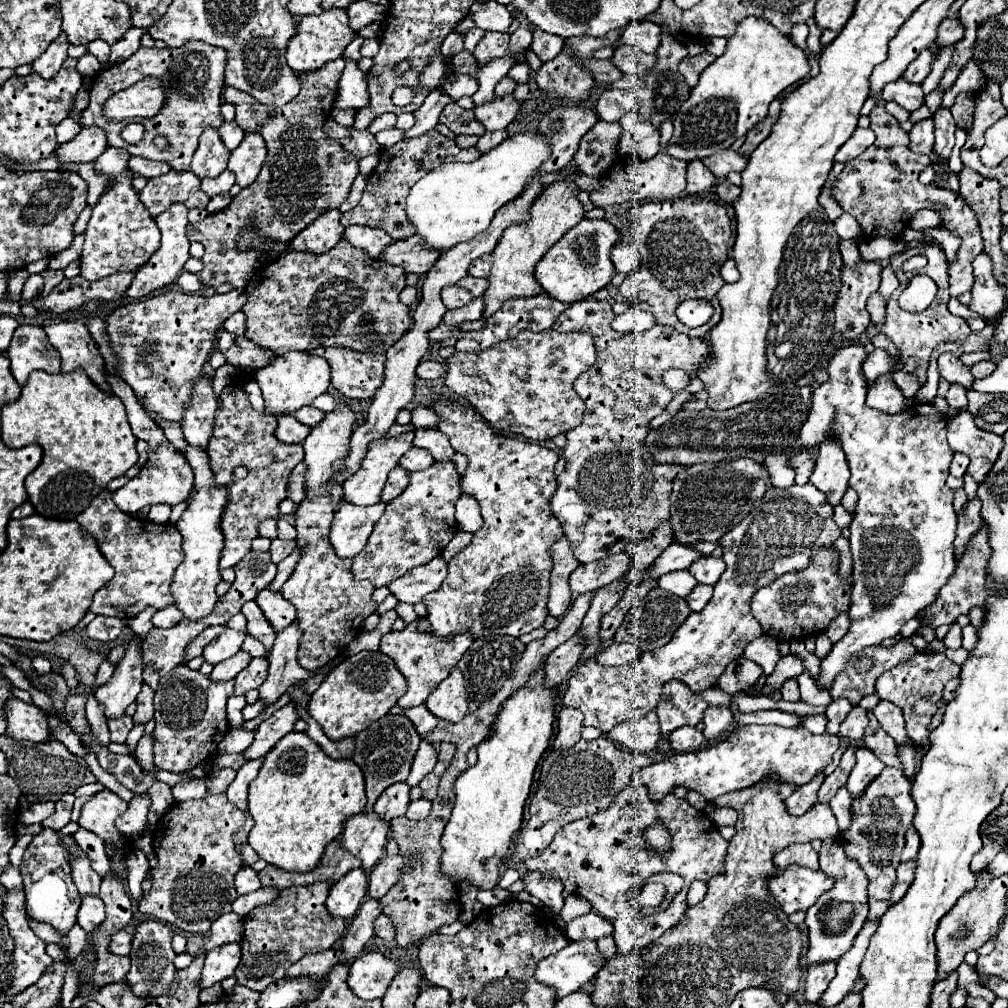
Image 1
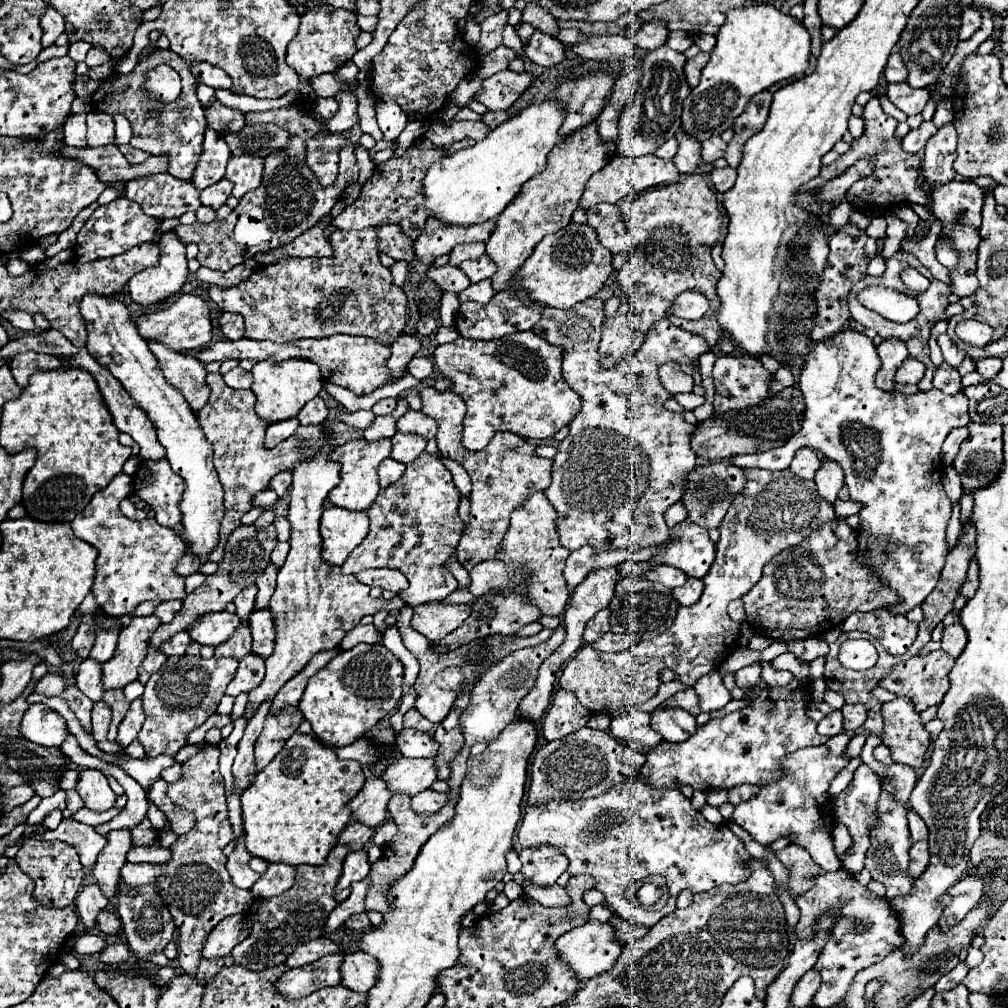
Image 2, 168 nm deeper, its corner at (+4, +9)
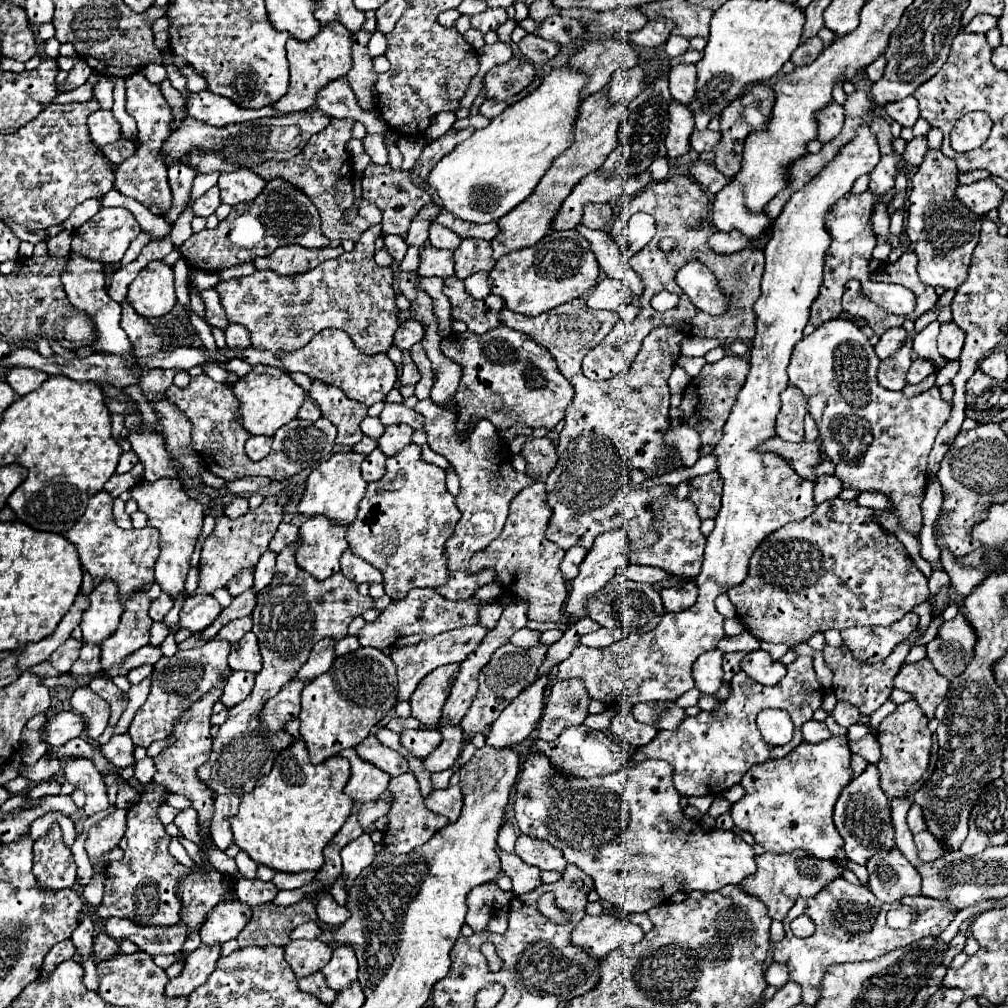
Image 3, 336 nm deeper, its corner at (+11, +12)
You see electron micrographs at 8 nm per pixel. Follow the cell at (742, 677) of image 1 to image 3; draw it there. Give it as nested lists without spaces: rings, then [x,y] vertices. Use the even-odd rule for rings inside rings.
[[[797,658],[787,666],[787,674],[777,686],[763,686],[745,672],[737,672],[731,680],[731,692],[713,712],[699,712],[697,716],[687,716],[677,730],[661,730],[649,744],[637,748],[633,760],[643,762],[649,758],[665,760],[675,766],[675,788],[683,796],[705,796],[723,794],[727,788],[741,782],[745,772],[767,760],[787,756],[801,740],[801,726],[813,718],[813,712],[821,708],[823,688],[815,676],[813,660]],[[763,708],[785,708],[795,724],[795,734],[785,746],[771,746],[763,740],[755,718]]]

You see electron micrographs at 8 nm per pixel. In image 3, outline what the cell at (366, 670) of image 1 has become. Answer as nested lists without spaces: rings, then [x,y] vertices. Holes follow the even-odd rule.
[[[359,648],[333,662],[331,670],[317,676],[301,692],[299,734],[305,742],[311,762],[321,764],[337,756],[343,748],[355,748],[375,724],[397,702],[397,674],[393,660],[375,648]]]

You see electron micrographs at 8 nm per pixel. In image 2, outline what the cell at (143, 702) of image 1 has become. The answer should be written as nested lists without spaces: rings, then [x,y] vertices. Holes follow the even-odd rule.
[[[138,697],[138,699],[134,699],[134,701],[130,703],[130,709],[128,709],[124,721],[120,723],[118,739],[116,739],[116,741],[118,741],[120,745],[124,745],[124,747],[130,745],[130,743],[138,737],[138,731],[140,731],[142,723],[144,723],[144,709],[142,709],[142,699]]]

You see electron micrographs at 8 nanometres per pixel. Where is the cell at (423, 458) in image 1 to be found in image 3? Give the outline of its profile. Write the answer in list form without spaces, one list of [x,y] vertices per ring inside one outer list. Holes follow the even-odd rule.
[[[393,424],[385,430],[385,434],[379,438],[379,448],[387,454],[393,456],[397,454],[397,450],[405,448],[407,444],[411,444],[411,434],[413,428],[405,426],[405,424]]]

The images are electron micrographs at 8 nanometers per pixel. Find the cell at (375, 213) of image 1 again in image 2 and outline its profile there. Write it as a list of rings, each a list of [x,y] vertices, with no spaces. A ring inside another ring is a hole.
[[[418,137],[406,151],[402,157],[392,155],[388,161],[380,163],[374,167],[372,177],[364,183],[360,197],[348,205],[334,221],[332,225],[338,229],[366,229],[366,227],[378,227],[378,225],[400,225],[402,233],[406,233],[410,239],[416,239],[422,229],[424,223],[428,219],[428,211],[422,207],[422,177],[426,173],[426,169],[434,163],[440,161],[442,157],[448,157],[452,153],[456,153],[458,149],[466,149],[472,147],[476,141],[474,139],[462,139],[456,141],[452,145],[444,147],[436,147],[432,141],[428,141],[426,137]]]

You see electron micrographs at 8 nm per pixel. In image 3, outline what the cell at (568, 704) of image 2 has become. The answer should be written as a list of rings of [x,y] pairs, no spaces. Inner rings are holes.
[[[579,678],[557,680],[551,688],[551,694],[547,698],[547,704],[545,704],[541,720],[539,720],[539,738],[541,740],[555,740],[565,728],[583,724],[583,718],[589,714],[589,702],[591,702],[591,698],[585,690],[585,684]]]

